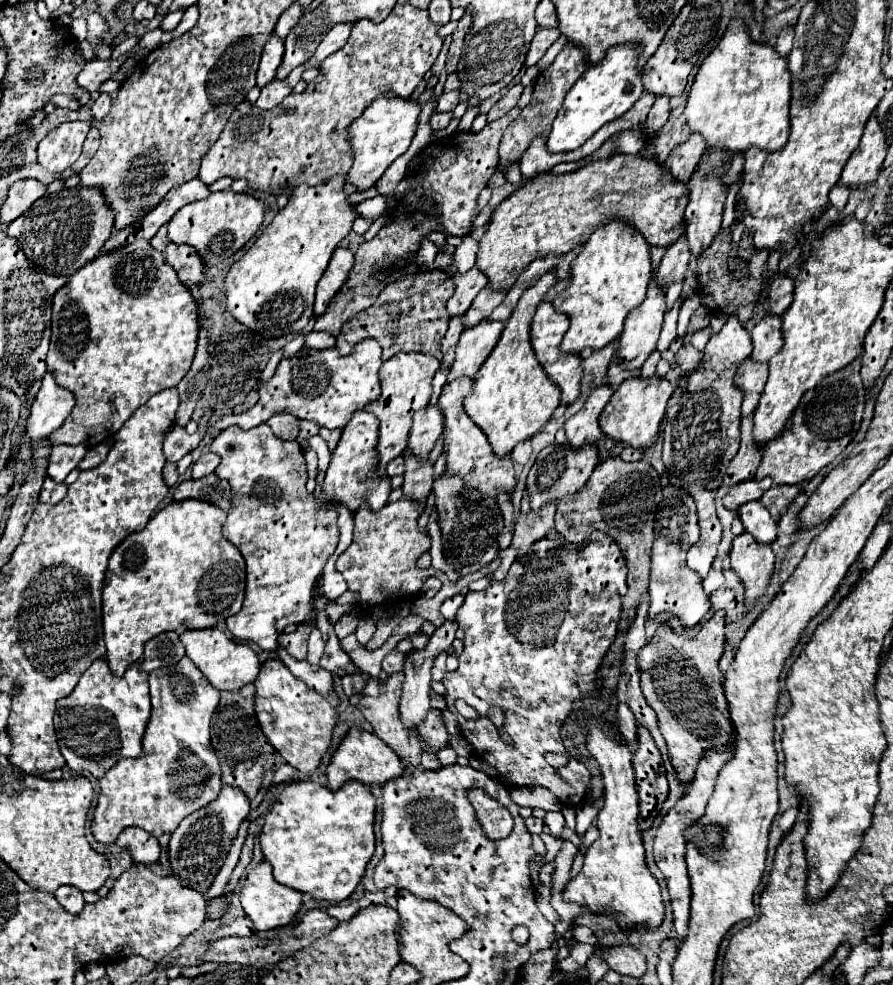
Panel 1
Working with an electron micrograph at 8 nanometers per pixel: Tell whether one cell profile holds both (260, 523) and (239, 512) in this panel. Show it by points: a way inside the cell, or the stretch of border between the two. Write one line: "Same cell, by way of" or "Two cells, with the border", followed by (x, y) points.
Same cell, by way of (247, 519)

